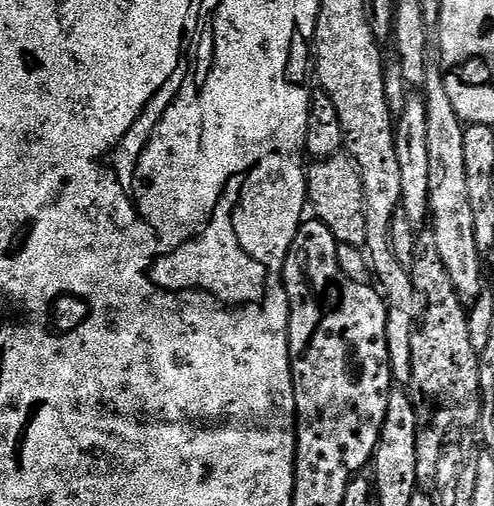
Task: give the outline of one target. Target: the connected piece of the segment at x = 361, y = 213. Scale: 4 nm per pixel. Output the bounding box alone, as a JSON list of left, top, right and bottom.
[306,155,366,246]

